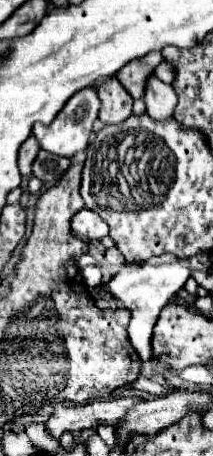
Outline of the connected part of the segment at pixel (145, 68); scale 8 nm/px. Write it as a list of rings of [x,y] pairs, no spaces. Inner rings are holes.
[[[151,51],[151,55],[145,55],[143,59],[135,59],[131,63],[127,63],[127,67],[123,67],[117,75],[117,79],[121,81],[121,85],[129,91],[129,95],[133,99],[141,99],[143,91],[145,91],[145,83],[147,77],[153,73],[153,69],[163,61],[161,51]]]

